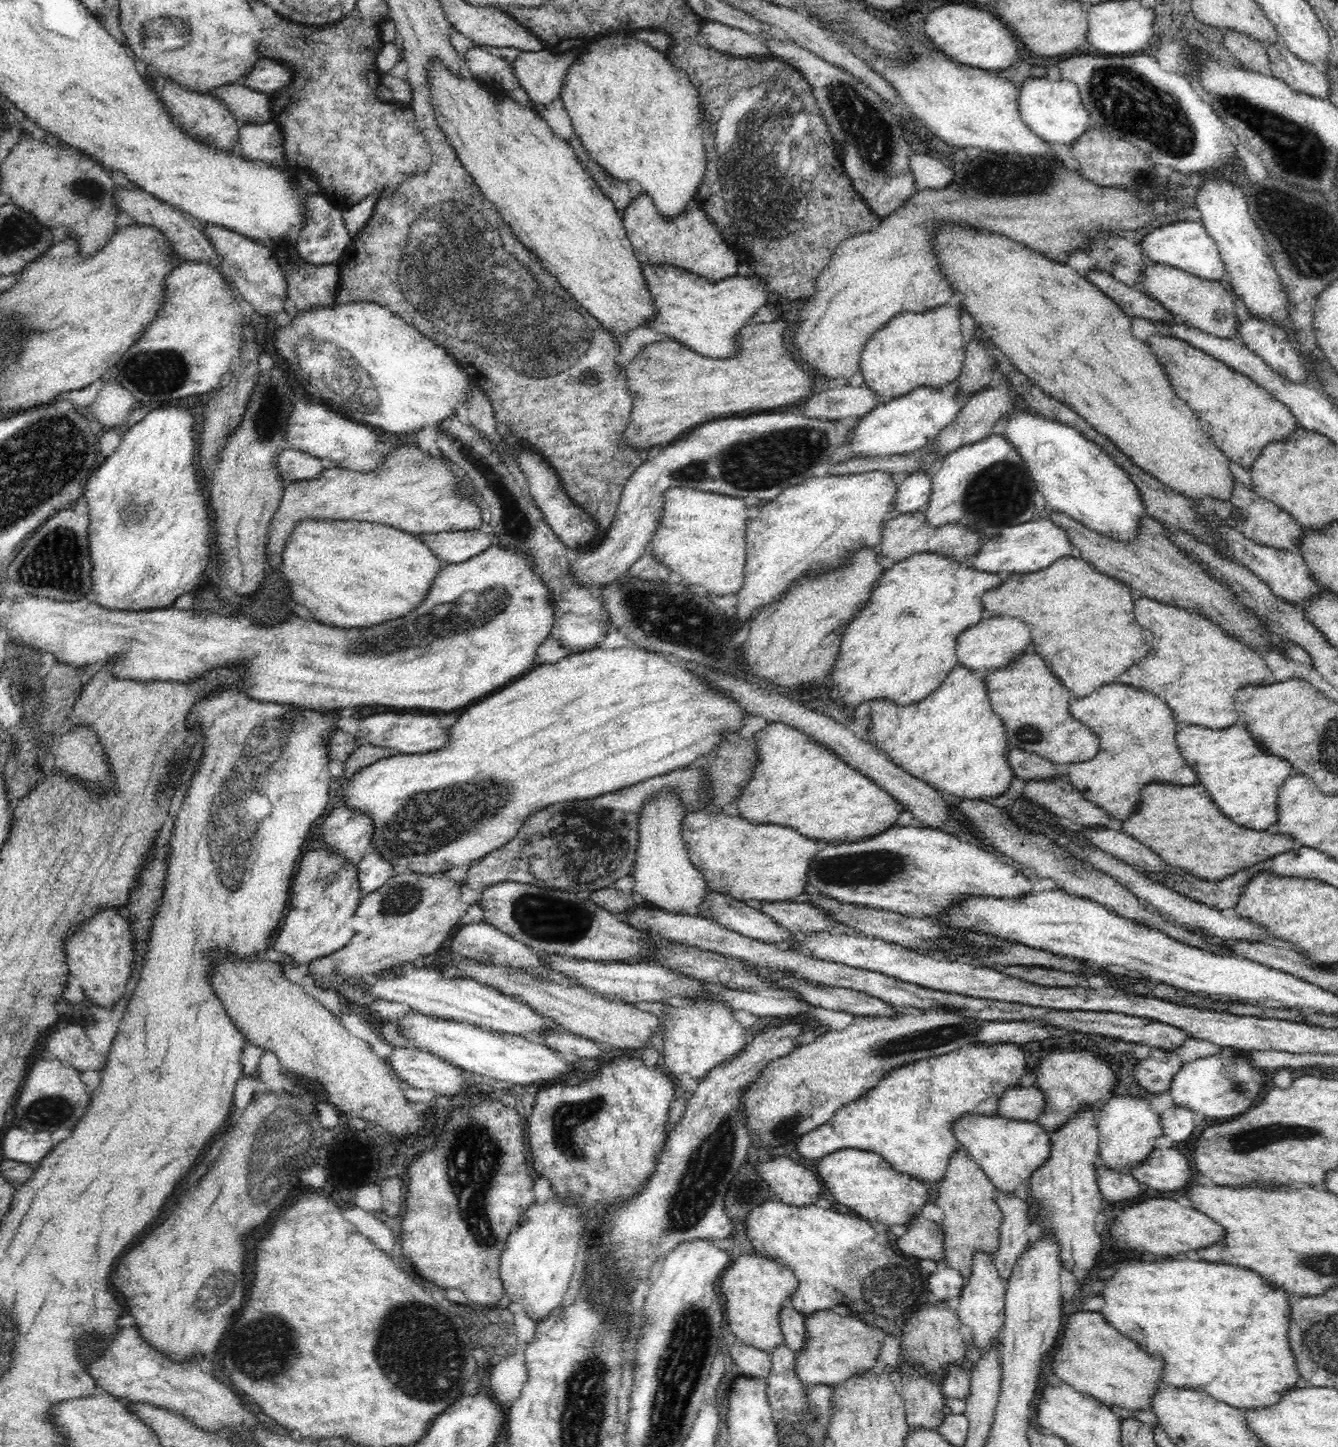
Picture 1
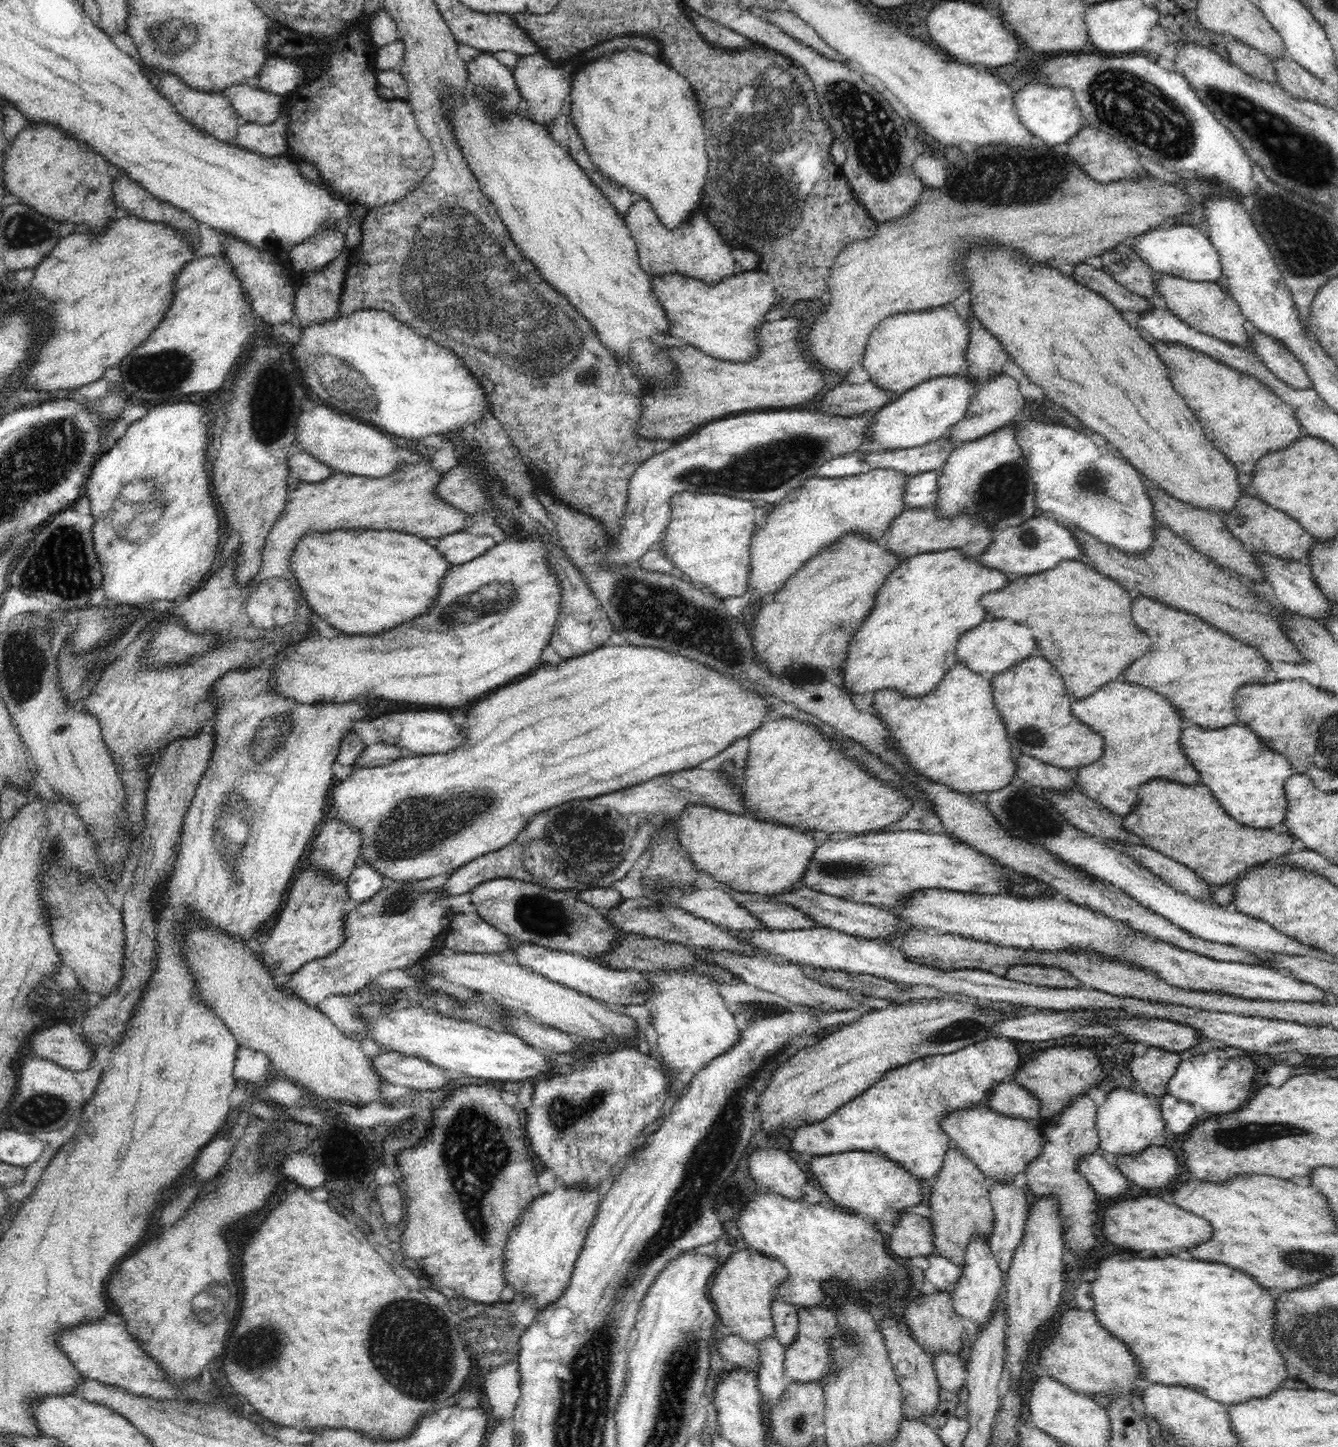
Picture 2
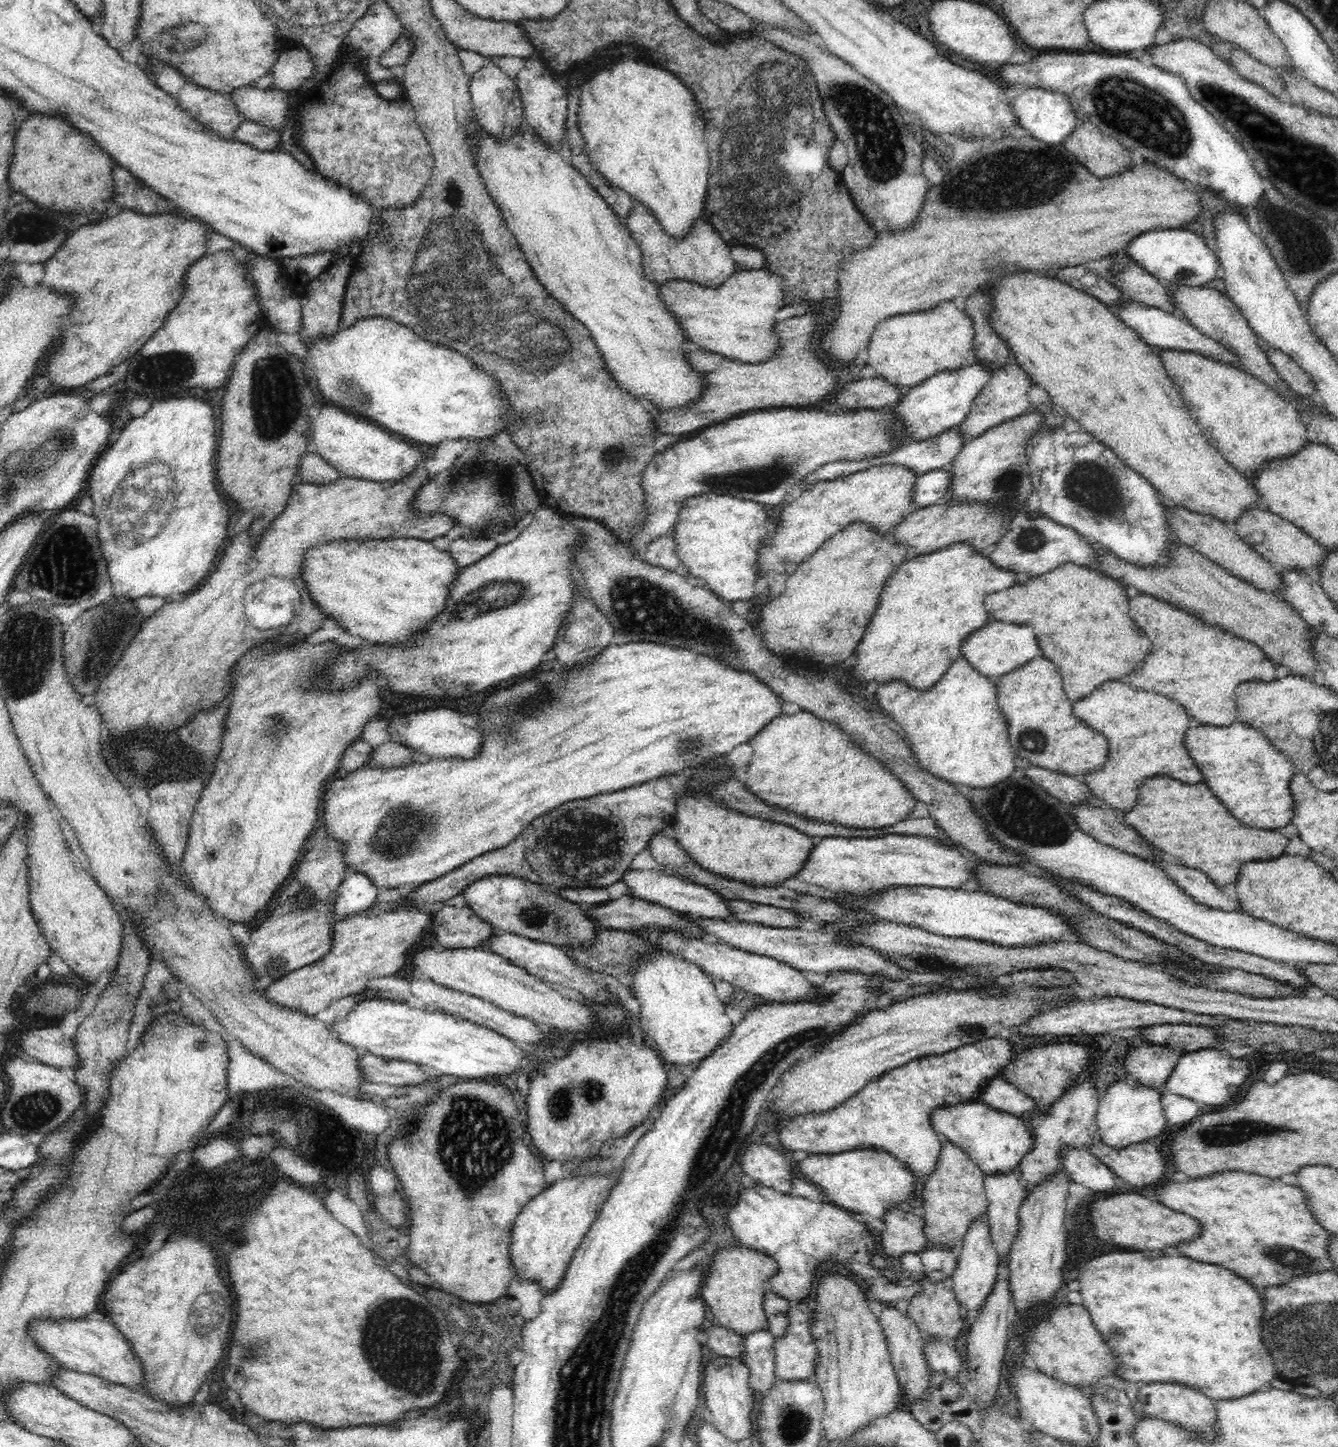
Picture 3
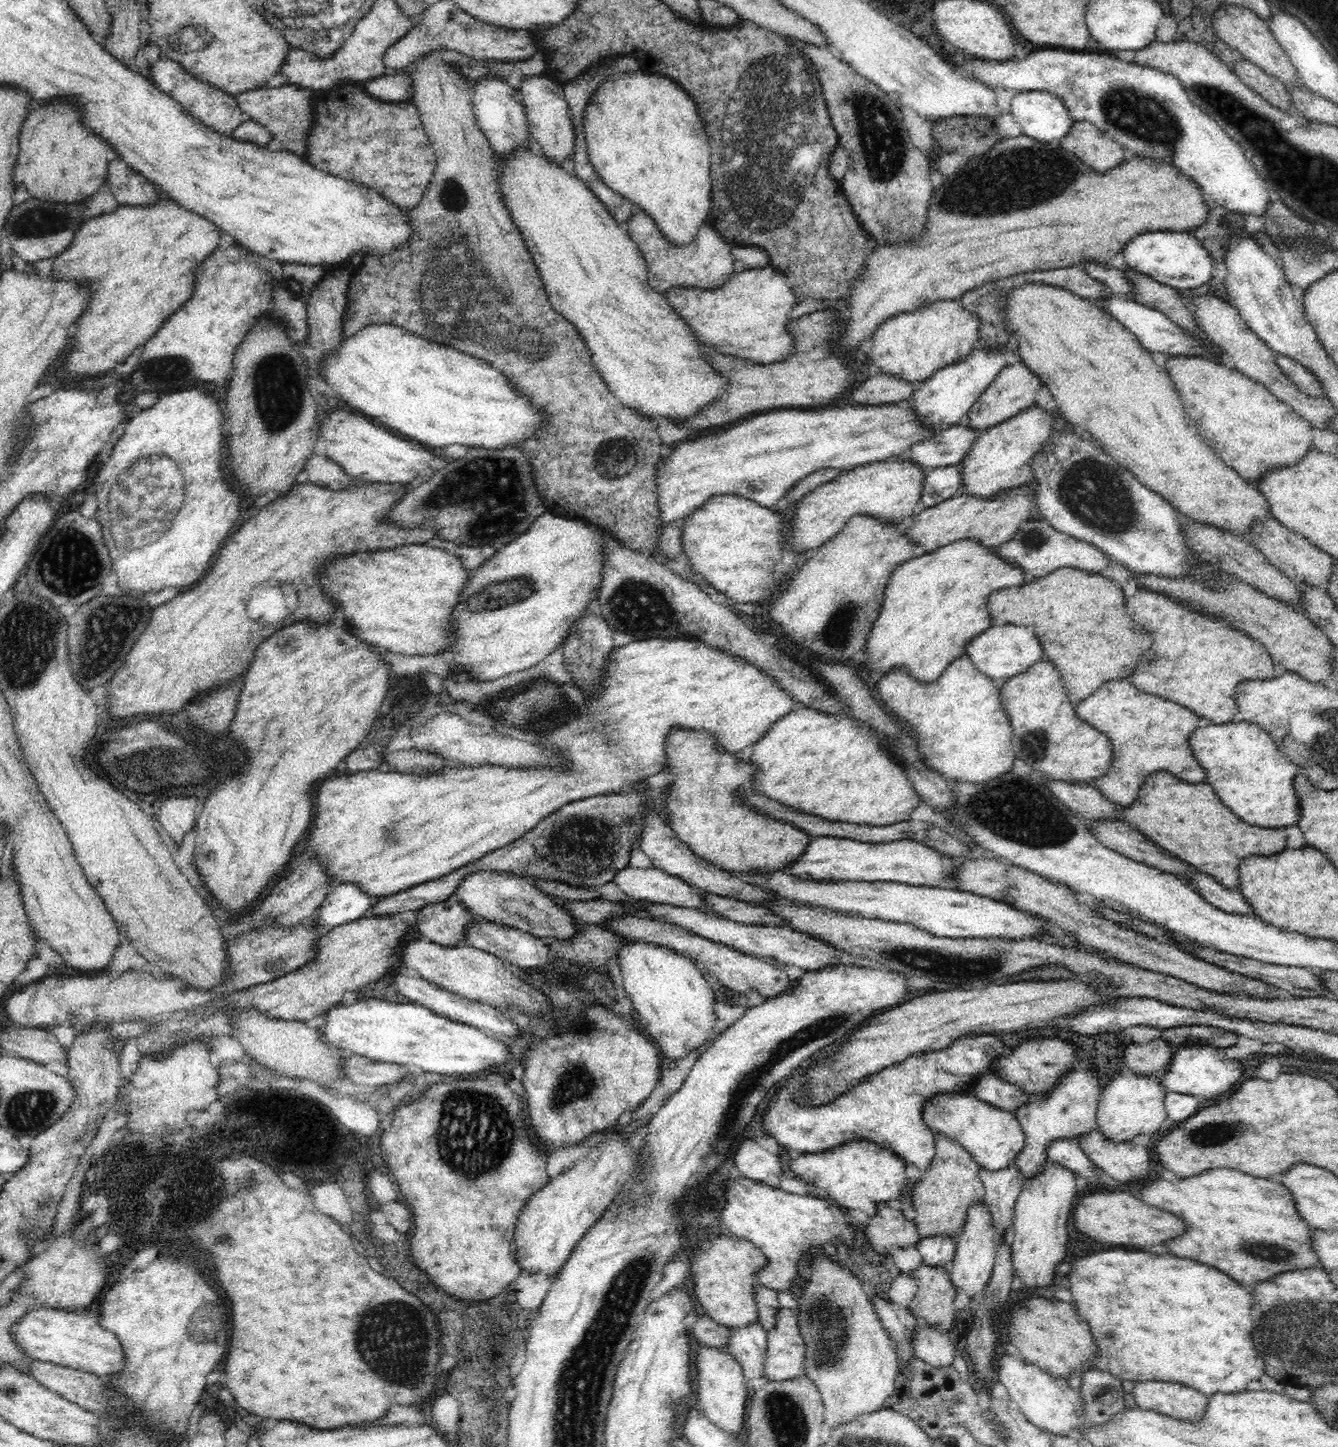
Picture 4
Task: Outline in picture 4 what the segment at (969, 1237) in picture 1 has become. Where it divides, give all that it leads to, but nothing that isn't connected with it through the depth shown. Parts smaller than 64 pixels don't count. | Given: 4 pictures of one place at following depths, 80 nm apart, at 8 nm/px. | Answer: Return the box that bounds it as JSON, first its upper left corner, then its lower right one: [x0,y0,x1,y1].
[912,1133,985,1243]

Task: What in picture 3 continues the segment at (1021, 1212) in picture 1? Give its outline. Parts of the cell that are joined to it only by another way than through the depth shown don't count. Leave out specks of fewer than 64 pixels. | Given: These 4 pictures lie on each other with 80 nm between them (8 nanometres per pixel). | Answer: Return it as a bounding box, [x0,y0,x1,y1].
[985,1174,1027,1259]

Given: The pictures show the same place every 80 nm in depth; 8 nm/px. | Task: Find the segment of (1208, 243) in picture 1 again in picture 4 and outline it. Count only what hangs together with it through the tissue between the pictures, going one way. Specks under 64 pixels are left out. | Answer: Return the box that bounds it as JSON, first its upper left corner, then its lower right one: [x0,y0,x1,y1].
[1123,232,1214,289]

